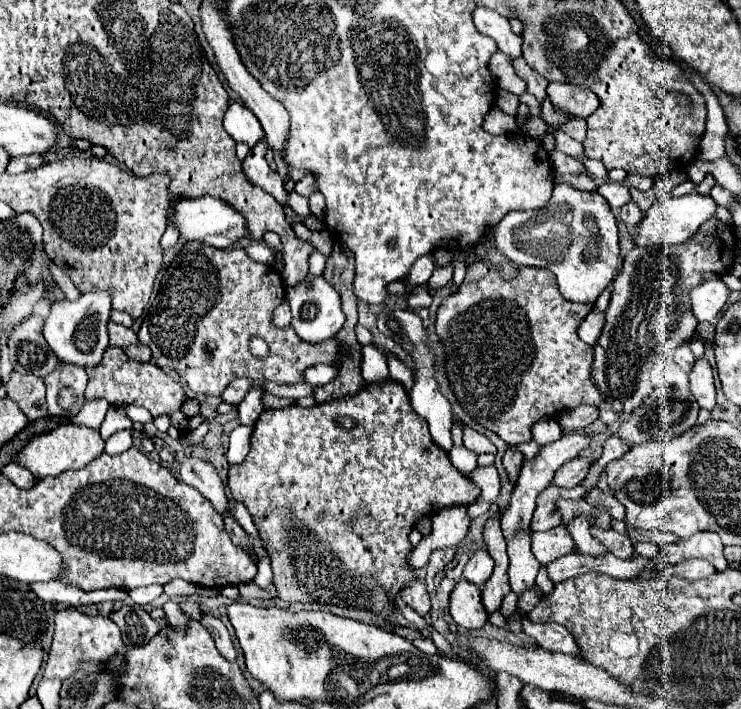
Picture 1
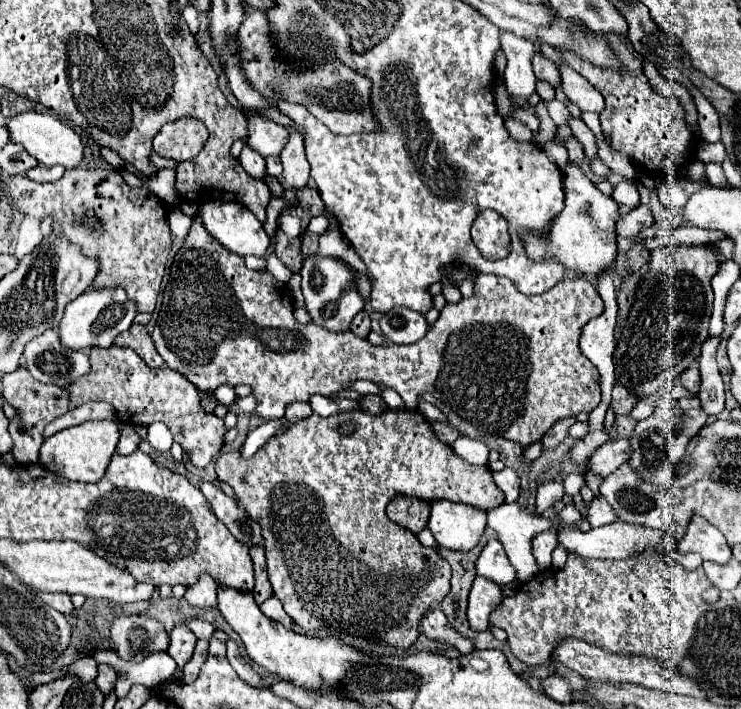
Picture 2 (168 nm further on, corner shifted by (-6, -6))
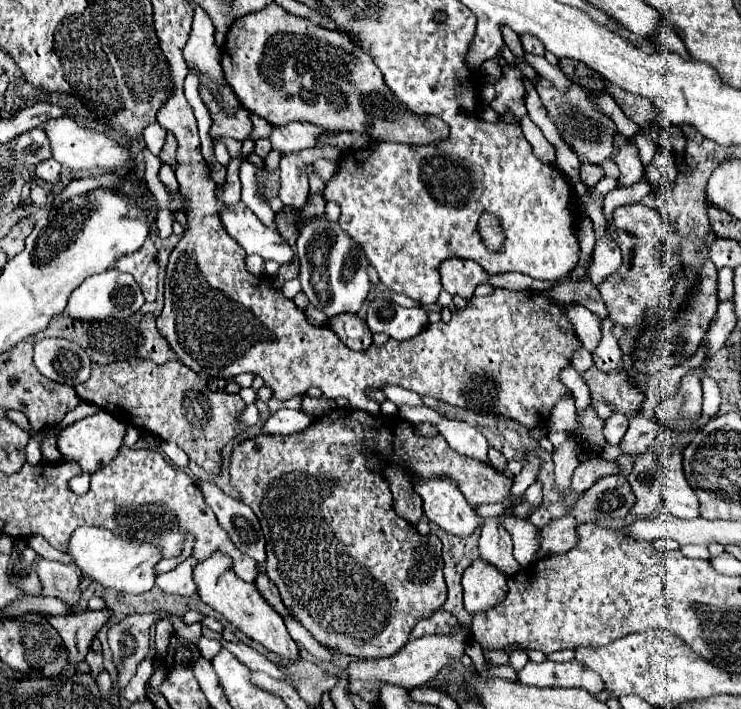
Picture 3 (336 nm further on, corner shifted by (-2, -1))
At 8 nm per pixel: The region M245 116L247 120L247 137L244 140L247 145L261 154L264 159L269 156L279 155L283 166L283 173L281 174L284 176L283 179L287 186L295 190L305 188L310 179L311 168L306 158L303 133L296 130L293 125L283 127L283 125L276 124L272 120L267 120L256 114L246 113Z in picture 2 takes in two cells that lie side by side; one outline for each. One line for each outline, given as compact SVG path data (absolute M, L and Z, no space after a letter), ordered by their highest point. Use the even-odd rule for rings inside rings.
M245 114L247 120L247 137L244 139L252 150L267 158L282 153L287 142L287 130L256 114Z
M293 125L286 126L287 142L279 154L283 166L284 181L293 189L305 188L310 179L310 166L306 158L303 133Z

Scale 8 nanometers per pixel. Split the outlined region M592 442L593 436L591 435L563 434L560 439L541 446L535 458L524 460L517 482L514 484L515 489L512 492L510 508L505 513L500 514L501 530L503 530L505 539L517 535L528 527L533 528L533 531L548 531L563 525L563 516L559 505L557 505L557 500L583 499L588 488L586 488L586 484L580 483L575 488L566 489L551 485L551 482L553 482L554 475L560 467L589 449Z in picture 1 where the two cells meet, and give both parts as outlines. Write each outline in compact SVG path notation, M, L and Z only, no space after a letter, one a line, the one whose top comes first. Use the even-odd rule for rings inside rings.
M563 434L560 439L541 446L535 458L524 460L517 482L514 484L514 491L512 492L510 500L510 508L505 513L500 514L501 517L501 530L503 530L505 539L517 535L528 527L531 527L533 512L537 505L537 498L546 489L551 486L554 480L554 475L564 466L566 462L576 458L581 452L589 449L593 442L593 436L583 434Z
M581 483L579 486L571 489L554 485L547 486L537 498L537 505L531 521L533 531L548 531L563 525L563 516L559 505L557 505L557 500L583 499L587 491L586 484Z

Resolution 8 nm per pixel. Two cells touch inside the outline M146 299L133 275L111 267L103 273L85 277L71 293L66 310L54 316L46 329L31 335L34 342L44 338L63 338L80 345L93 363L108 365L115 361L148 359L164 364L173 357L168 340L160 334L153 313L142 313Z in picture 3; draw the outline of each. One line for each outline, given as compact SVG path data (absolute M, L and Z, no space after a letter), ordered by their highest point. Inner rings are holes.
M111 267L103 273L85 277L85 281L82 281L82 284L71 293L65 312L73 320L87 323L95 320L107 320L110 317L121 319L137 313L141 310L144 302L146 299L142 294L142 289L134 280L133 275Z
M139 310L130 317L110 317L107 320L78 321L67 316L66 312L54 316L46 329L31 335L34 342L44 338L63 338L80 345L88 353L93 363L108 365L115 361L127 361L129 359L148 359L154 363L164 364L173 357L168 340L160 334L156 326L157 319L153 313L142 313Z

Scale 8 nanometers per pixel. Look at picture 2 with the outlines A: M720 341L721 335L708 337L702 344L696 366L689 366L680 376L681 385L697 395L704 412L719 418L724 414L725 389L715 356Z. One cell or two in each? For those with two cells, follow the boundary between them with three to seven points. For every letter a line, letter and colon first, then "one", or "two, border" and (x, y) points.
A: two, border (696, 366), (700, 376), (697, 394)

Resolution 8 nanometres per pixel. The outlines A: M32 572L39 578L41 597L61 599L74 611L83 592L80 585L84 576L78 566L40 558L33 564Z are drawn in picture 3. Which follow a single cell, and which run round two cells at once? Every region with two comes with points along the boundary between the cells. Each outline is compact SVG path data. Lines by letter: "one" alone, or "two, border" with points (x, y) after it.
A: one

